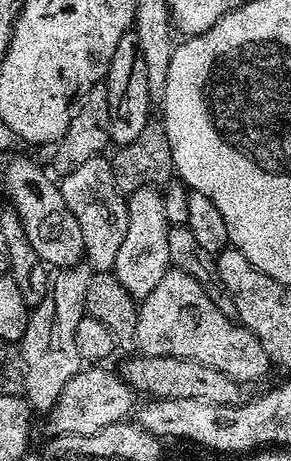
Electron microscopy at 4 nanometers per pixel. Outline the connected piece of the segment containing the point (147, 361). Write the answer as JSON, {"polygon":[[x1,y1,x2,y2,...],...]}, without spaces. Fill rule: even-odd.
{"polygon":[[137,356,130,358,120,367,124,381,139,395,150,393,155,398,191,398,192,400,208,400,212,404,239,406,247,401,247,387,241,382,224,376,224,372,216,372,216,368,208,368,208,364,200,364,196,360,183,358,165,358,164,356]]}

